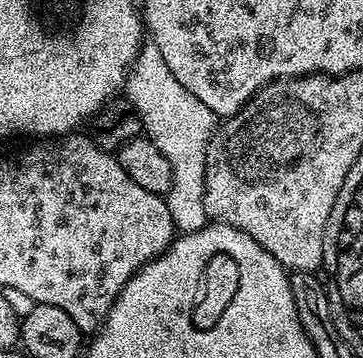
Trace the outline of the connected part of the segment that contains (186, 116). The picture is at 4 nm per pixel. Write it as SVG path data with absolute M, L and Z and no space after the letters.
M151 41L141 46L136 62L132 64L126 80L127 102L140 118L143 134L170 161L172 188L166 202L170 209L172 226L177 232L187 233L207 227L210 220L204 208L204 174L208 142L218 130L218 117L194 93L189 93L174 78L174 73L162 61L162 53Z

